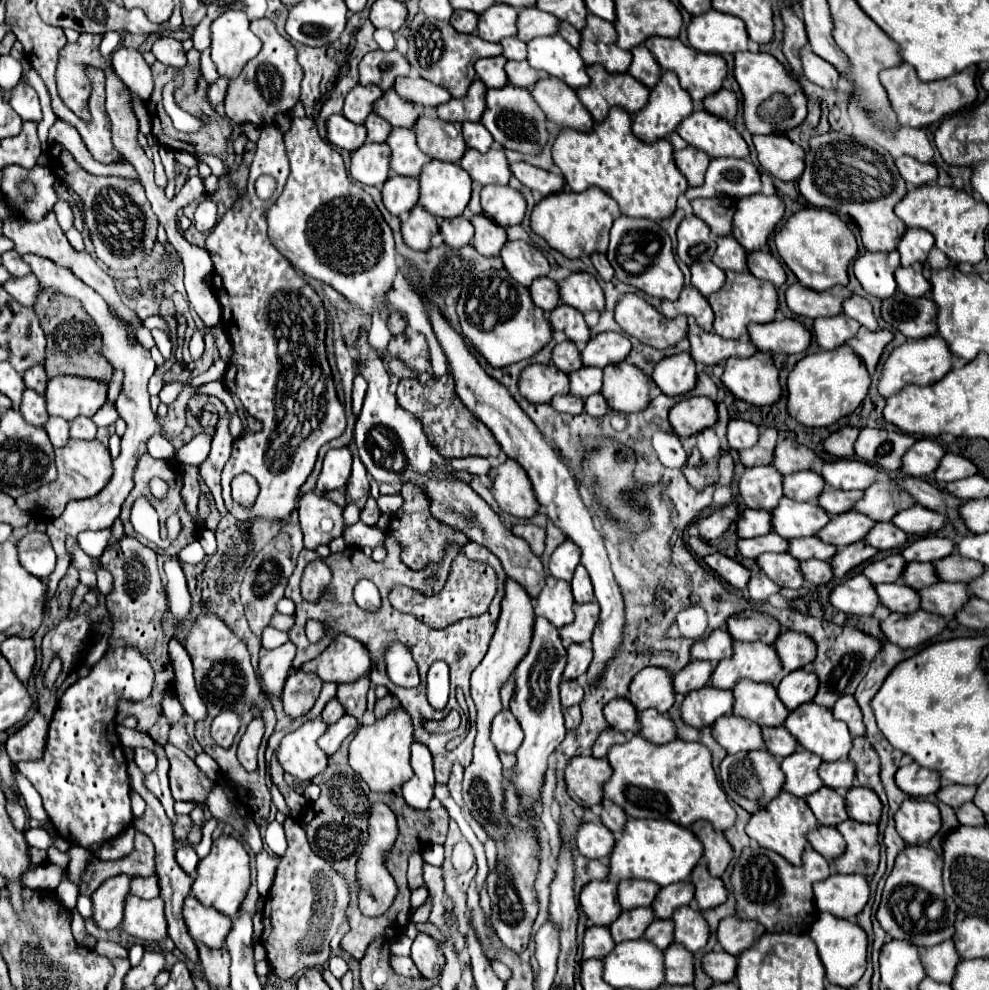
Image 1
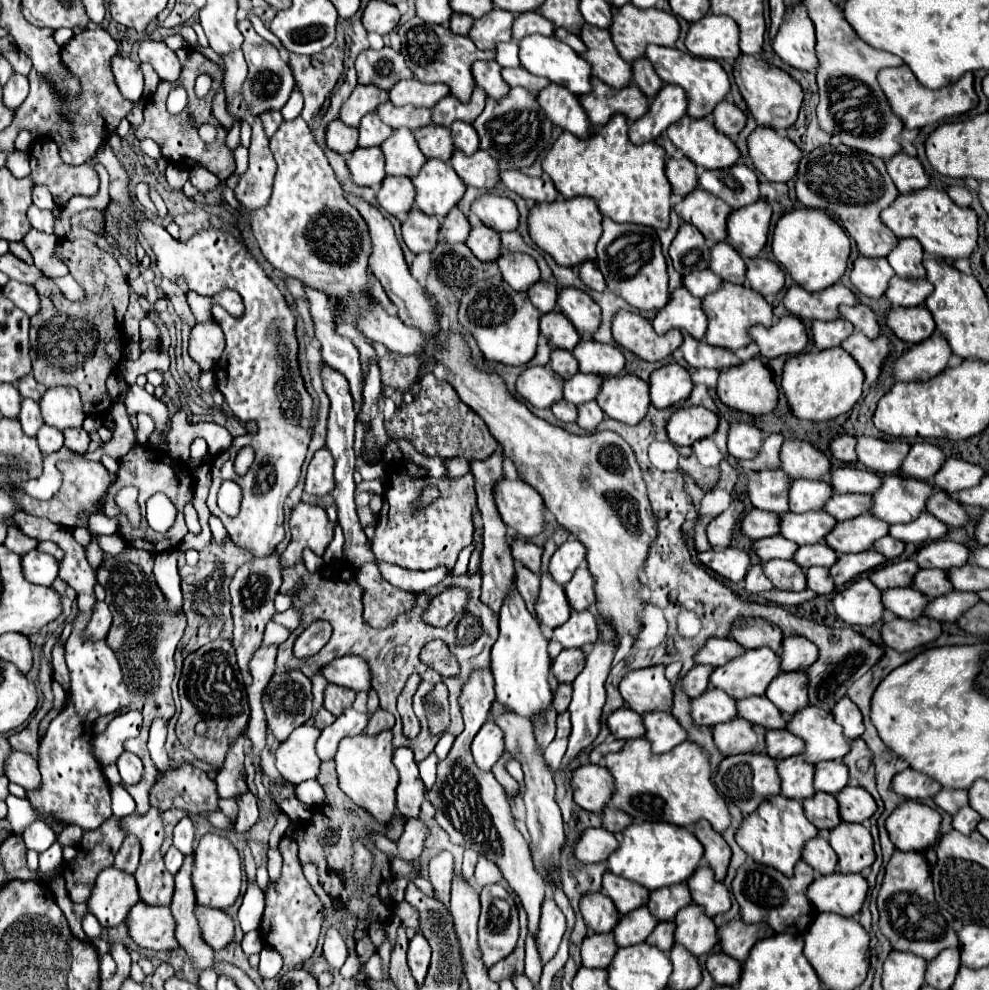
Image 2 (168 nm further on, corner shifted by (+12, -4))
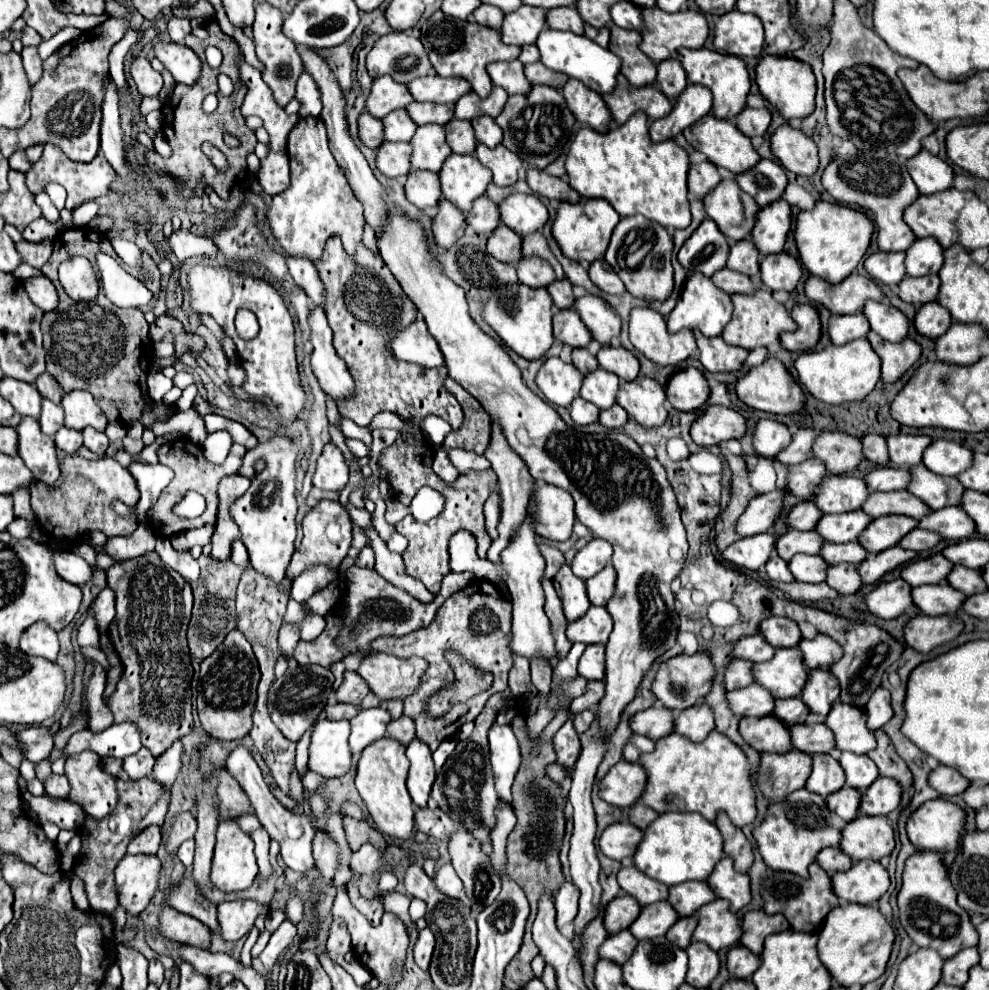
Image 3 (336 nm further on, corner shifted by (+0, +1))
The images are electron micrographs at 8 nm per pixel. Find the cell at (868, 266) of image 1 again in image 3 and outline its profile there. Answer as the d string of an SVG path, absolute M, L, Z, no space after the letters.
M874 252L872 256L866 258L864 268L874 280L878 280L886 286L894 286L906 274L904 252Z

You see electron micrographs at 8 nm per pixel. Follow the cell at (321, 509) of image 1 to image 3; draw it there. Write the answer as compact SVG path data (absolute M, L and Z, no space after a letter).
M320 500L306 516L302 522L302 530L304 530L304 538L302 544L298 548L298 552L294 552L288 568L286 568L286 576L290 580L294 580L308 564L328 564L332 570L338 568L338 564L342 562L342 558L346 556L350 542L352 542L352 522L348 512L340 506L340 502L332 502L332 500Z

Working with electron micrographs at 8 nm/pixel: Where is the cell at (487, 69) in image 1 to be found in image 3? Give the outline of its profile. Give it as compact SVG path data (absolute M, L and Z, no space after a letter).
M512 60L512 62L492 62L488 64L486 70L494 86L502 86L508 94L528 94L532 84L526 80L522 68L524 64L520 60Z

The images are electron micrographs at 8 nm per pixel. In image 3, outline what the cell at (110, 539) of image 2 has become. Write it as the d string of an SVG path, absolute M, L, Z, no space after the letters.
M68 456L62 462L62 472L66 474L66 482L60 486L60 490L48 490L40 482L34 482L30 488L32 510L38 518L38 524L48 536L60 540L78 540L90 530L102 530L110 538L110 536L130 536L136 530L138 526L136 522L122 520L110 508L112 500L136 506L140 498L136 480L116 460L100 458L98 462L90 462L78 456Z

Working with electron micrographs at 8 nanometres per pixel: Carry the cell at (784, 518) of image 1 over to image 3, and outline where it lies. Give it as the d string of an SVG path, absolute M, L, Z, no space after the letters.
M860 510L844 514L824 514L816 524L816 532L826 542L852 542L868 526L870 520L872 518L864 516L864 512Z

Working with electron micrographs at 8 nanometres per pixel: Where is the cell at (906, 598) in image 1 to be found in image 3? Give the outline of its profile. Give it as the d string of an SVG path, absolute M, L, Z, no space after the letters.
M926 584L912 588L912 602L928 616L954 614L964 600L962 592L948 588L948 584Z

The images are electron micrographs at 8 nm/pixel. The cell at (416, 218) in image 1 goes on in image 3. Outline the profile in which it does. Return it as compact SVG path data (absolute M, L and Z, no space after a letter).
M448 200L438 202L438 214L432 220L434 242L440 248L452 248L454 242L464 234L464 214Z

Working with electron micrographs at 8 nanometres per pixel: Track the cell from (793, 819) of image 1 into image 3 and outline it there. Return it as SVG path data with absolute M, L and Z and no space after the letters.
M806 788L792 792L780 804L770 804L762 824L752 830L752 836L764 862L772 870L794 872L804 878L808 878L808 866L822 848L840 844L840 830L830 824L830 810L826 808L826 800L808 792Z

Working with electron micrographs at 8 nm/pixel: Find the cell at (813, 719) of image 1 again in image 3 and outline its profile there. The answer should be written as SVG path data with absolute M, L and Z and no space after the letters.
M834 702L824 724L834 732L834 740L836 740L838 750L866 754L872 748L876 748L874 734L866 728L864 710L860 710L852 704Z

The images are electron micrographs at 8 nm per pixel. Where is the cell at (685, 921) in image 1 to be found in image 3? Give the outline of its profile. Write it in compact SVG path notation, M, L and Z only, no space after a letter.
M716 898L698 910L698 926L692 934L692 940L706 942L712 950L720 950L734 946L740 940L740 936L740 922L736 914L728 910L726 900Z

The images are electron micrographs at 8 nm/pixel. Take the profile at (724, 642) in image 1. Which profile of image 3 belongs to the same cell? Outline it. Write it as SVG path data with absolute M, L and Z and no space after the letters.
M760 634L740 638L732 648L734 658L744 658L744 660L750 660L750 662L770 660L772 652L774 652L774 648Z

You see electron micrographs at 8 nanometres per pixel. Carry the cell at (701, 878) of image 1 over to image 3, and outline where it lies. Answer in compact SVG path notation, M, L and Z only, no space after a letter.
M724 856L716 868L712 870L708 884L712 886L718 898L730 902L730 912L738 912L750 902L750 878L748 874L740 874L732 866L732 858Z

